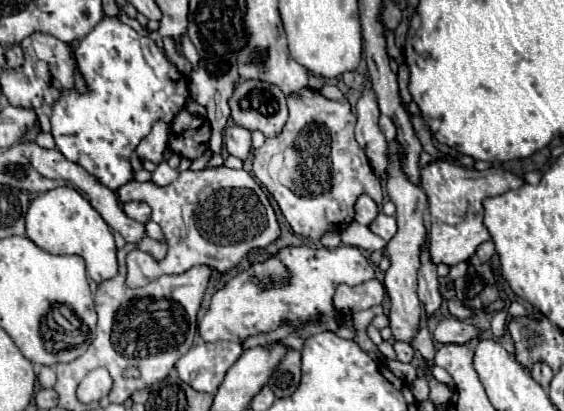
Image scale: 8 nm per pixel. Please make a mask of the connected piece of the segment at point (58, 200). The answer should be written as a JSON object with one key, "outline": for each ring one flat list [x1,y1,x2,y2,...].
{"outline":[[70,187,50,189,30,201,26,213,26,237,48,253,82,255,82,259,86,261,86,273,96,283,116,275,116,245,110,227,100,217,100,213,78,191]]}

